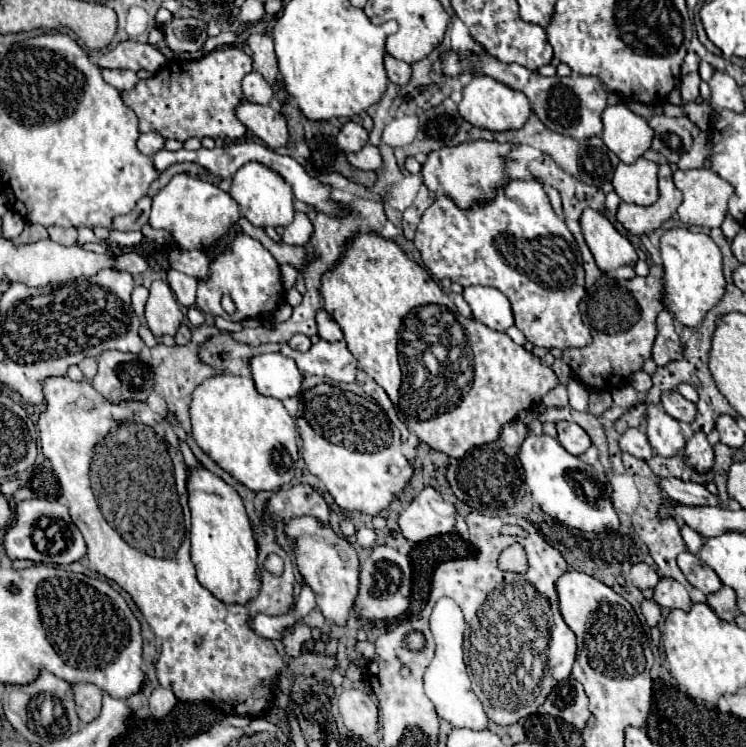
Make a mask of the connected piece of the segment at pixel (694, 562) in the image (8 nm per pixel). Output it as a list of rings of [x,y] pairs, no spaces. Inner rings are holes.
[[[685,551],[685,553],[681,553],[681,555],[677,557],[677,563],[679,563],[683,575],[687,577],[687,581],[689,581],[693,587],[701,589],[705,595],[717,593],[717,591],[723,587],[723,583],[719,581],[717,573],[715,573],[705,561],[699,561],[697,555]]]

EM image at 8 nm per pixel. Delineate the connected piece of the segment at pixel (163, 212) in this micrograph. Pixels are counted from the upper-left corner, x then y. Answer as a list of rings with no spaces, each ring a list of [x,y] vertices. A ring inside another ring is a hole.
[[[175,175],[167,187],[163,187],[153,197],[153,209],[149,217],[149,225],[155,229],[171,231],[171,237],[181,249],[207,249],[219,237],[227,233],[227,229],[239,221],[239,207],[229,193],[221,191],[217,185],[199,179],[197,175]]]

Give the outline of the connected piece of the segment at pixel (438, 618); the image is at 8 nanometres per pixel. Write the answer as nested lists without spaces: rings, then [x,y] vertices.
[[[443,597],[435,603],[431,613],[431,631],[435,637],[435,657],[427,667],[425,675],[425,691],[431,703],[437,709],[437,715],[445,721],[449,721],[453,727],[467,727],[467,729],[487,729],[489,719],[483,711],[481,701],[471,689],[471,679],[463,661],[463,633],[467,629],[467,623],[463,619],[463,613],[455,601],[449,597]]]

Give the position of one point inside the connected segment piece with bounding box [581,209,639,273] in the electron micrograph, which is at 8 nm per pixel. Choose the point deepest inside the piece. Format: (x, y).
(611, 250)

